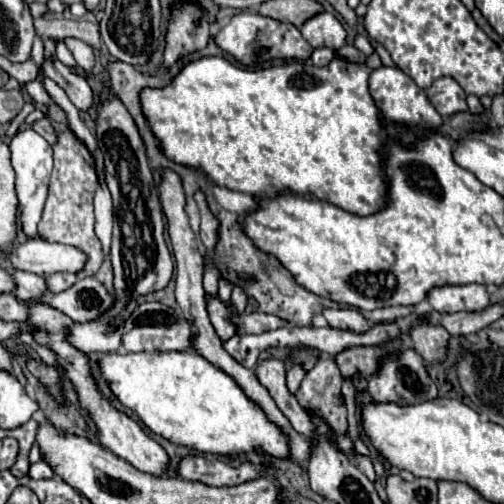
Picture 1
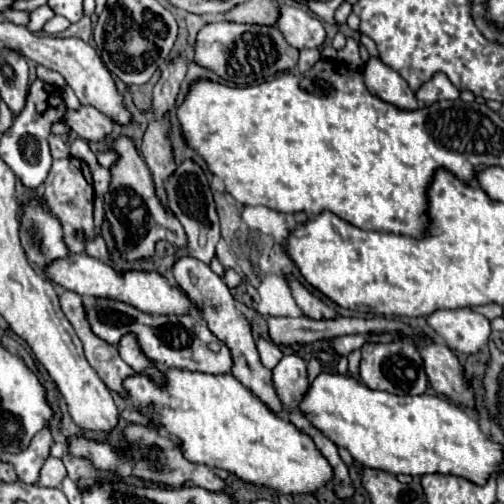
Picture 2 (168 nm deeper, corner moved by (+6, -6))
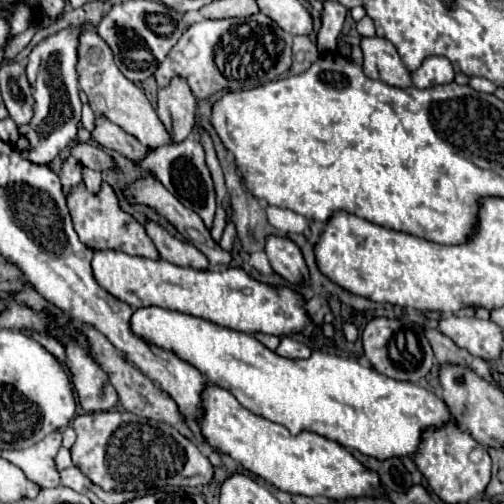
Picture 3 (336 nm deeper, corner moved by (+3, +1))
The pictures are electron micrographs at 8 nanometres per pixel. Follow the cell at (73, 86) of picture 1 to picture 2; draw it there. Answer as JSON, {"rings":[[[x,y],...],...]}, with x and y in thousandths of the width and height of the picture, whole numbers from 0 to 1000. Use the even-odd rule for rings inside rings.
{"rings":[[[161,210],[157,218],[141,218],[133,214],[129,222],[129,246],[165,278],[185,278],[196,282],[204,274],[212,274],[224,258],[220,238],[192,222],[192,214],[185,210]]]}

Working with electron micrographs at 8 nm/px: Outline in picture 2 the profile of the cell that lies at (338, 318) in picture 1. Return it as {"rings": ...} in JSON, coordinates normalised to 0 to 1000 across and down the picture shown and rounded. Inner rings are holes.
{"rings":[[[573,560],[573,571],[605,627],[613,627],[621,635],[661,635],[661,627],[673,627],[661,611],[653,611],[645,599],[637,599],[617,579],[609,579],[593,560]]]}

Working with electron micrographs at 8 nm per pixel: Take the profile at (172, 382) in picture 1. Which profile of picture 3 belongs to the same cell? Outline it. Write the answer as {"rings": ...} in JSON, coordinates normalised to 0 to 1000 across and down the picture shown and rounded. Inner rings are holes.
{"rings":[[[413,764],[413,772],[401,784],[401,808],[409,812],[409,819],[397,847],[417,887],[456,903],[492,935],[516,942],[524,954],[532,954],[563,978],[603,986],[639,982],[663,994],[758,978],[754,946],[746,946],[738,931],[706,915],[706,907],[690,891],[611,855],[599,855],[595,863],[575,863],[575,855],[563,843],[532,835],[484,812],[468,796],[468,788],[448,772]]]}

